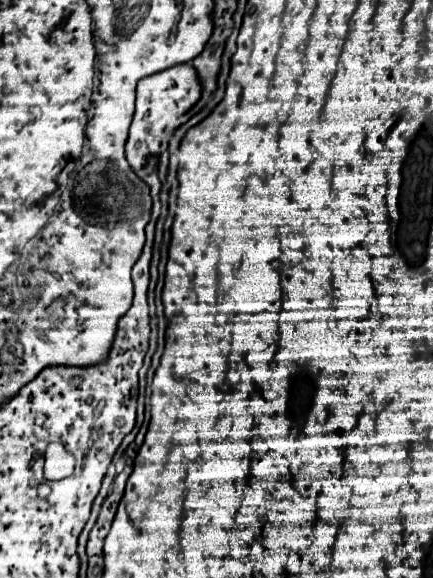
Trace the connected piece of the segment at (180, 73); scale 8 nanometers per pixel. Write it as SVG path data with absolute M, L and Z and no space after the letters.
M177 64L173 68L167 68L165 72L143 78L137 82L137 102L131 128L155 128L155 132L159 132L161 136L163 130L173 120L177 120L199 100L199 96L201 96L201 86L195 68L191 64Z

